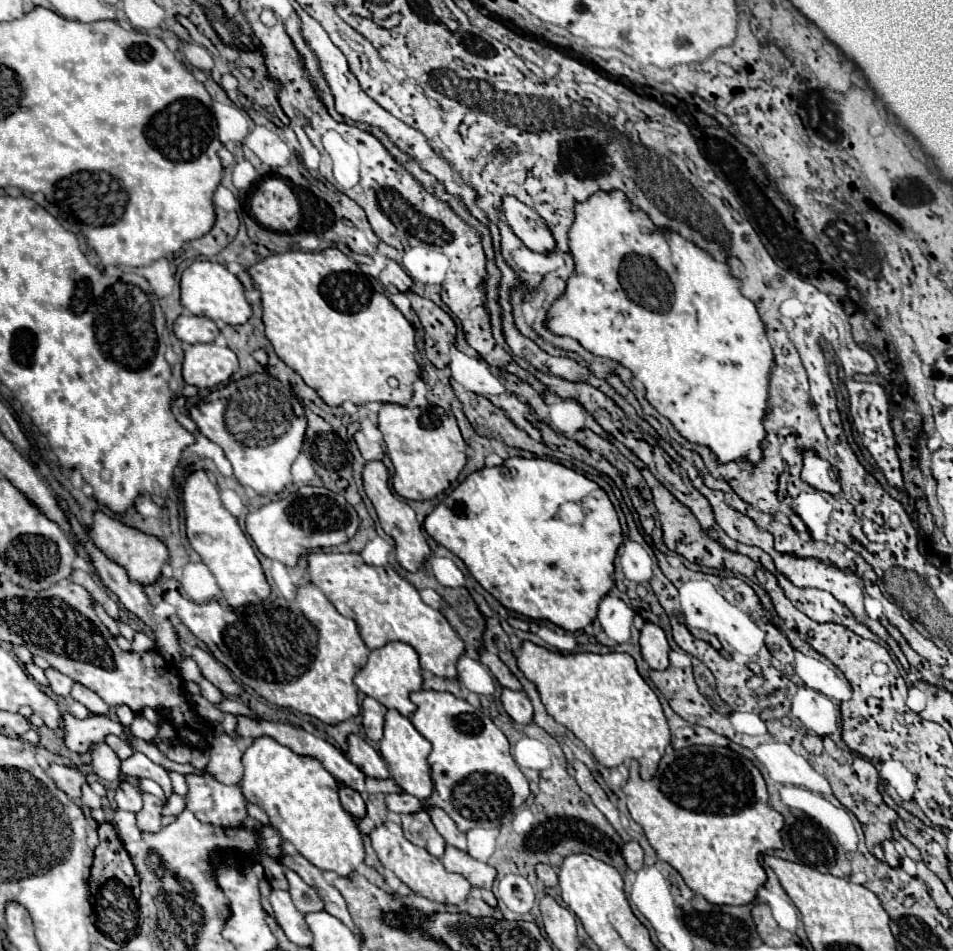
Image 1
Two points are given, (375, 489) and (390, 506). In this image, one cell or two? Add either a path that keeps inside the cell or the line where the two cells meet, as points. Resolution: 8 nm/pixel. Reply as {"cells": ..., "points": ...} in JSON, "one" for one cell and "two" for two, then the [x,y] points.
{"cells":"one","points":[[383,501]]}

